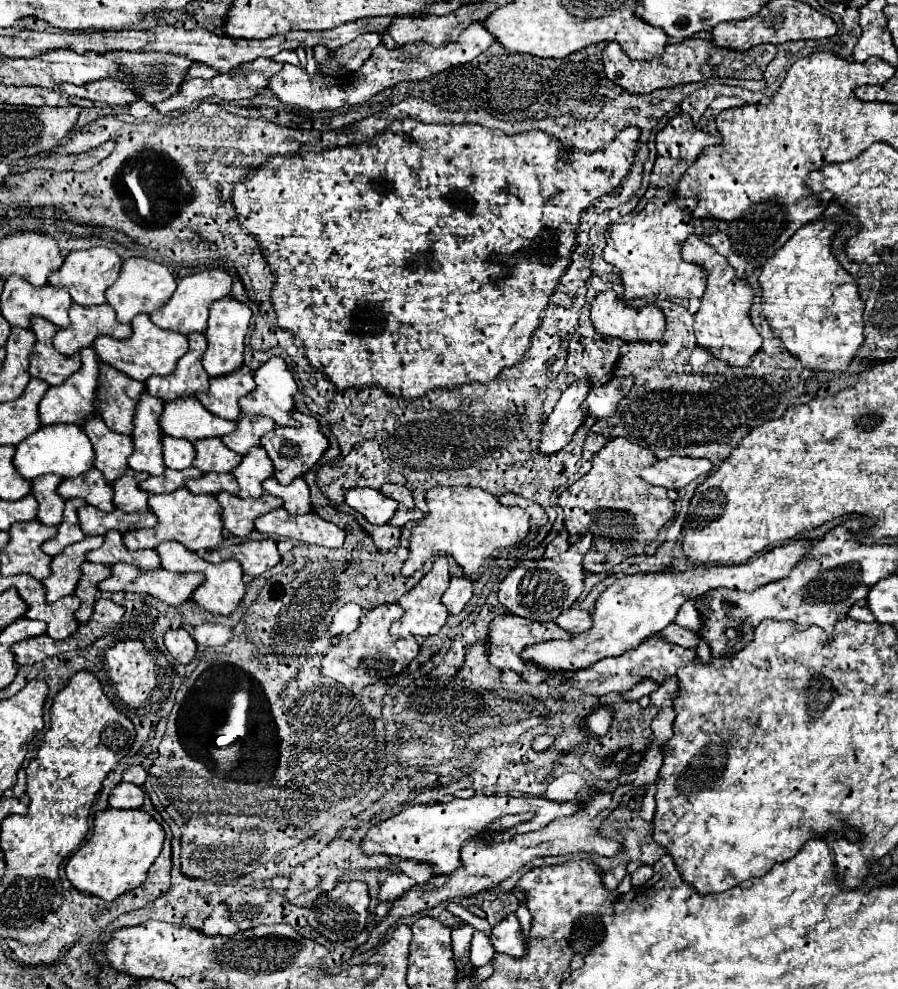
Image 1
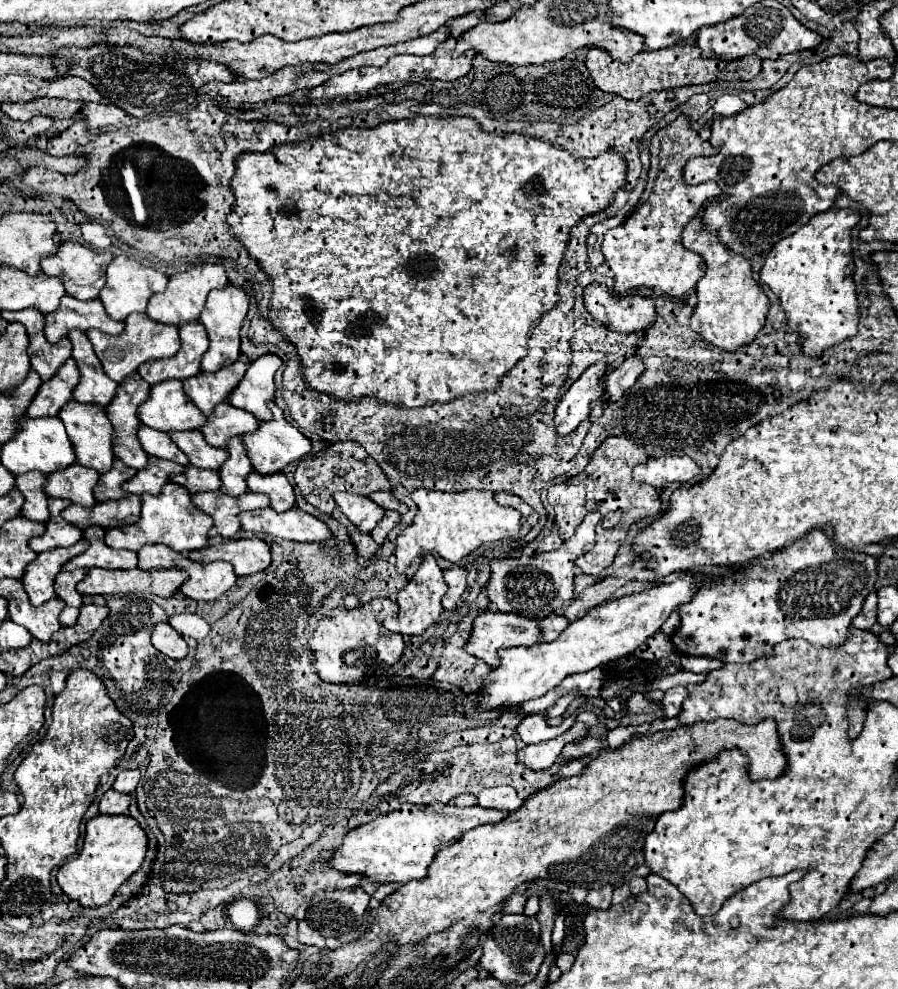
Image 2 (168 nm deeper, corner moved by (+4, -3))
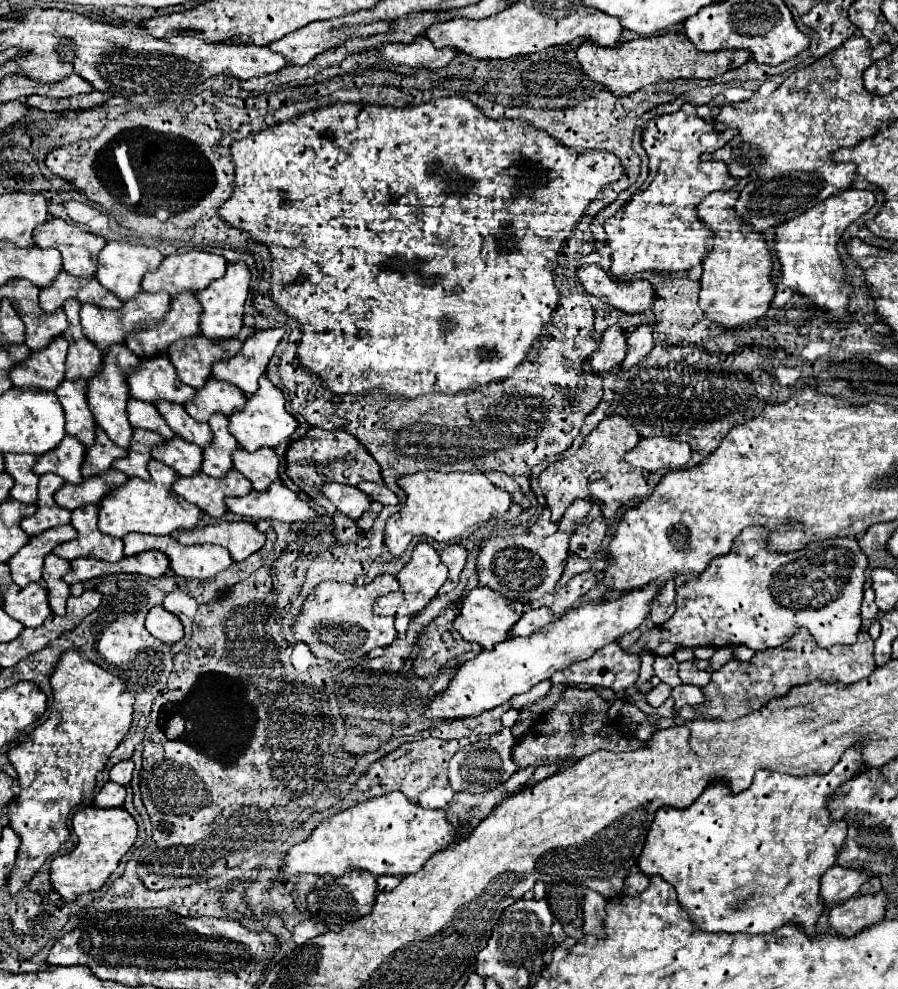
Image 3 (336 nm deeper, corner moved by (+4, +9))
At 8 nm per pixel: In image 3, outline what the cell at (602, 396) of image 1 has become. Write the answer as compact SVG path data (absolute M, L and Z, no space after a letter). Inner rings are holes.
M637 326L627 338L627 346L629 346L627 358L621 364L623 370L635 366L639 360L643 360L651 352L651 348L653 348L653 328L651 326Z

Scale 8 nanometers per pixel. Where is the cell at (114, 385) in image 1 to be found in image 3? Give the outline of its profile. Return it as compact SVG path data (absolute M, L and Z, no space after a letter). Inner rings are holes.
M67 300L63 304L67 322L69 322L67 330L63 332L63 336L69 342L69 352L65 362L67 380L75 380L75 378L89 380L99 370L99 364L103 360L103 352L99 352L99 348L91 340L87 340L87 336L81 330L79 308L81 308L79 300Z

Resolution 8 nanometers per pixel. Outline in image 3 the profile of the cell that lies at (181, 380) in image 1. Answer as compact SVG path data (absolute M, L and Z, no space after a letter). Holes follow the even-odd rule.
M183 292L171 298L171 308L163 322L131 332L125 338L125 346L139 358L163 354L169 350L171 342L199 334L199 316L201 304L197 296L193 292Z

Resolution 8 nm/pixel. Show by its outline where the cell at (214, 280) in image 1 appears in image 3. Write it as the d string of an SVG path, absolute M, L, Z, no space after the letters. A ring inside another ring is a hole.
M185 252L169 254L155 272L143 276L143 290L147 292L169 292L177 296L181 292L199 292L207 288L213 280L225 274L227 260L217 254L207 252Z

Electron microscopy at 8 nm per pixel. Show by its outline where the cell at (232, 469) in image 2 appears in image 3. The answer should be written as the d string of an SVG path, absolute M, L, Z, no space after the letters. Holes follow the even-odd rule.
M213 414L207 422L213 430L211 444L203 450L203 466L201 470L207 476L225 476L225 472L231 470L231 452L233 448L239 448L235 438L231 436L227 428L227 418L223 414Z

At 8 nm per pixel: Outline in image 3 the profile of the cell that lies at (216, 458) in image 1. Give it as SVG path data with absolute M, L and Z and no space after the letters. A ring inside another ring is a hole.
M159 400L159 402L155 402L155 408L165 418L165 422L171 426L171 430L177 436L181 436L183 440L189 440L189 442L197 444L199 448L205 448L207 444L211 444L209 424L193 420L181 404L169 404L167 400Z

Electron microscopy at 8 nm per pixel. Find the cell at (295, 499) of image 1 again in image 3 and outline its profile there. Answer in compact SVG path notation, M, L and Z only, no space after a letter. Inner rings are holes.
M237 448L233 452L233 468L247 476L255 490L267 490L279 478L279 460L271 448L259 448L255 452Z

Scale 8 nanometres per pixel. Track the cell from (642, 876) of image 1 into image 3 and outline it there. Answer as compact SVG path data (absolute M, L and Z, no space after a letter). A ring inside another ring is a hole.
M635 872L635 874L629 874L629 876L625 878L625 888L623 888L623 892L625 892L627 896L637 896L637 894L641 894L641 892L647 888L647 884L649 884L649 876L645 876L645 874L641 874L641 872Z

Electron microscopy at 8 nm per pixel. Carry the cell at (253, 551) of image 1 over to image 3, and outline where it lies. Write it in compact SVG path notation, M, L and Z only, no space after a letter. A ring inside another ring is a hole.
M217 522L193 530L177 530L175 540L179 544L217 544L229 550L235 562L245 560L265 544L265 534L251 522Z

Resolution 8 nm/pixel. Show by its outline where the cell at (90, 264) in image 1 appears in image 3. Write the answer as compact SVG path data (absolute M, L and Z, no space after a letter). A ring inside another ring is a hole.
M61 218L39 224L33 240L39 248L57 248L63 256L63 270L79 278L91 278L95 274L97 254L107 244L103 236L85 232Z

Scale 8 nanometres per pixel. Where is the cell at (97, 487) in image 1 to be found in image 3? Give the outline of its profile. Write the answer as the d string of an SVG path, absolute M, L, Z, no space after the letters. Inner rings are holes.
M65 436L57 448L37 458L33 472L37 476L45 472L59 474L69 484L79 484L83 480L81 476L81 462L85 458L85 446L75 440L73 436Z

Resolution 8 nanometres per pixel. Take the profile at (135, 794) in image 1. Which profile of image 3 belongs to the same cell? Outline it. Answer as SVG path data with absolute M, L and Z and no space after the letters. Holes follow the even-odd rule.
M107 782L101 788L101 792L95 796L95 806L97 808L119 808L123 806L123 800L125 800L125 786Z

